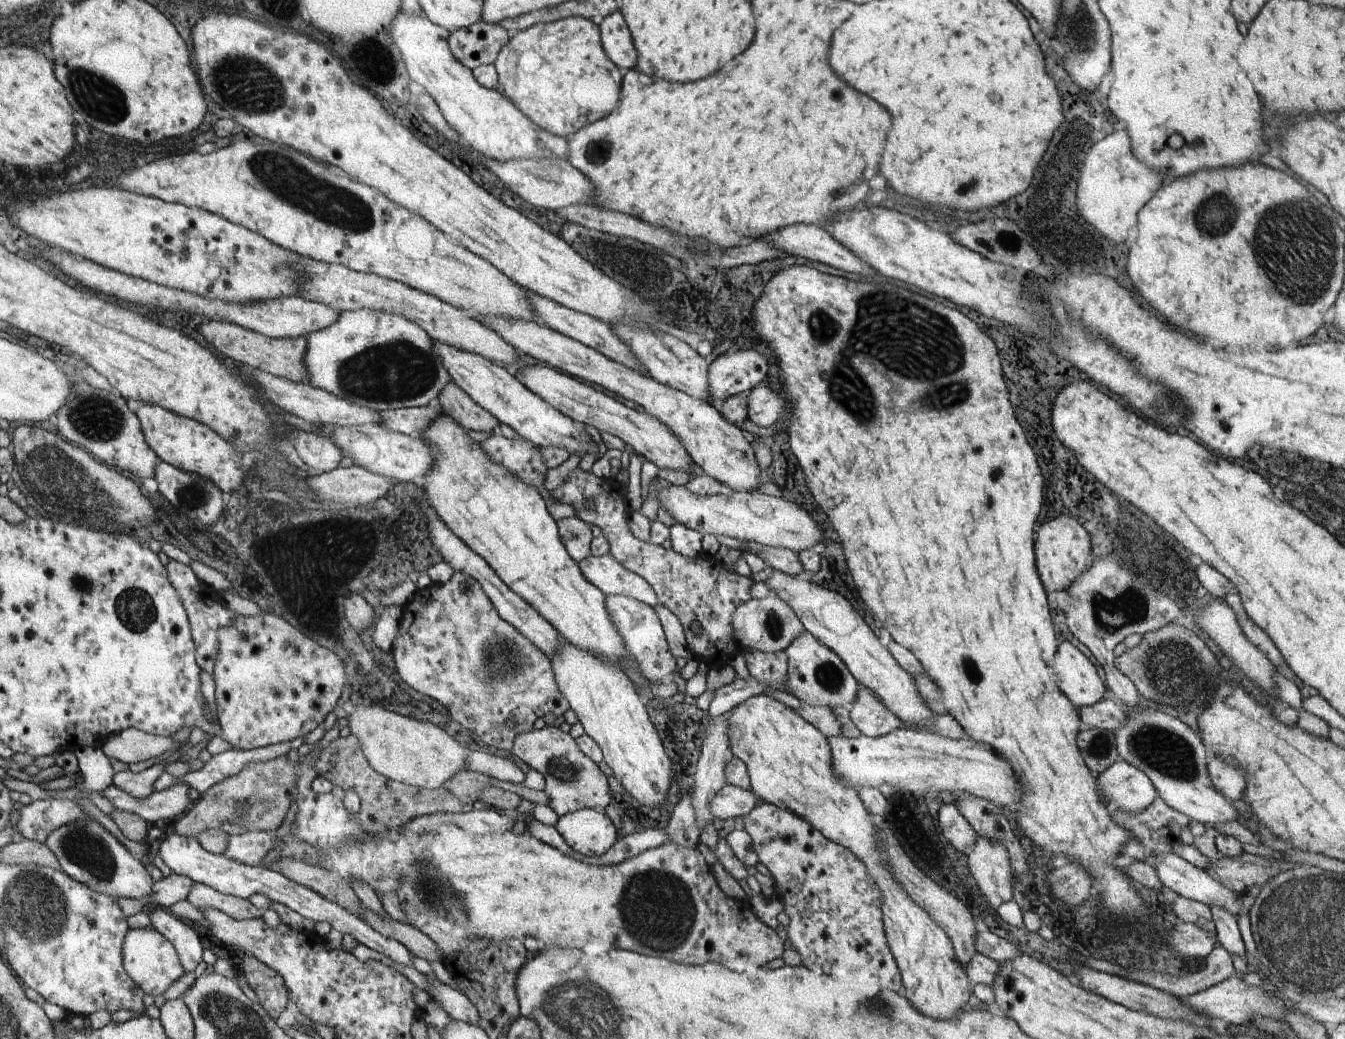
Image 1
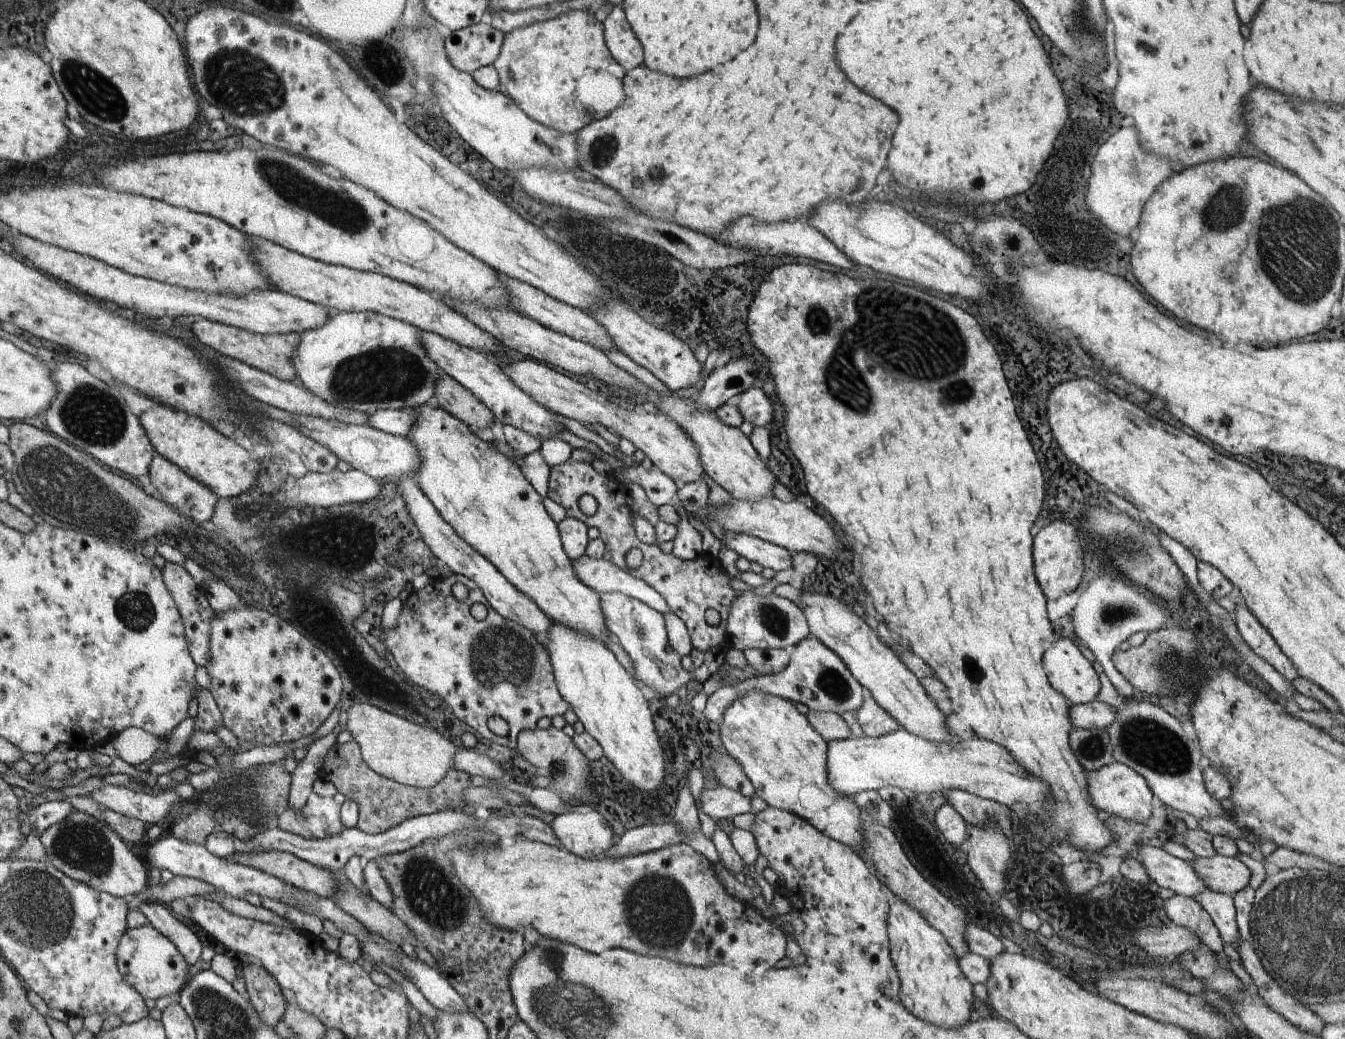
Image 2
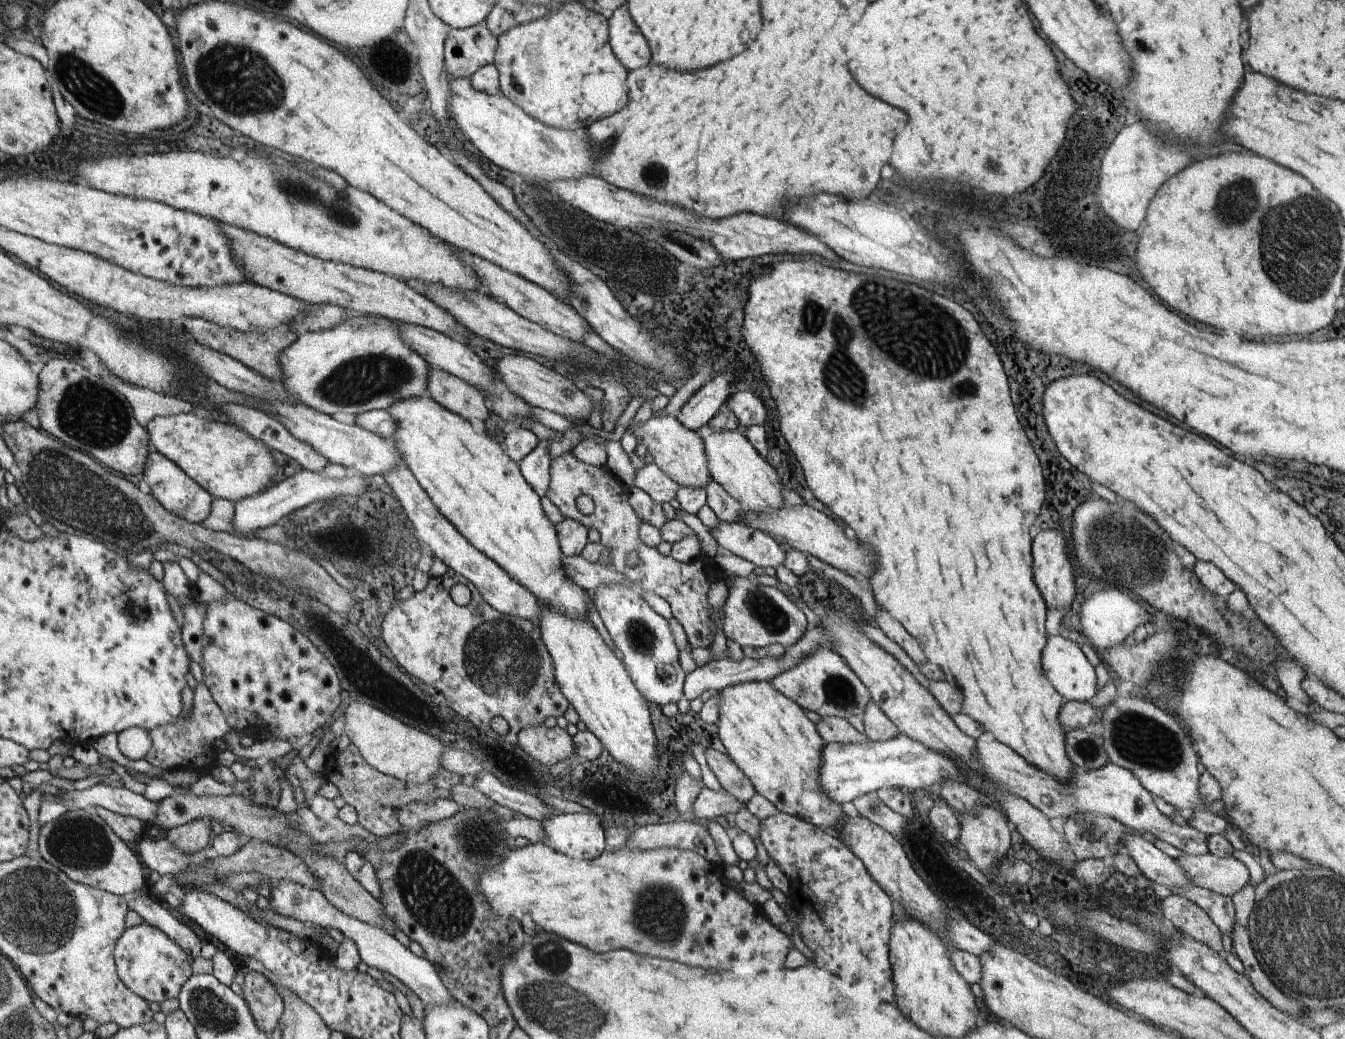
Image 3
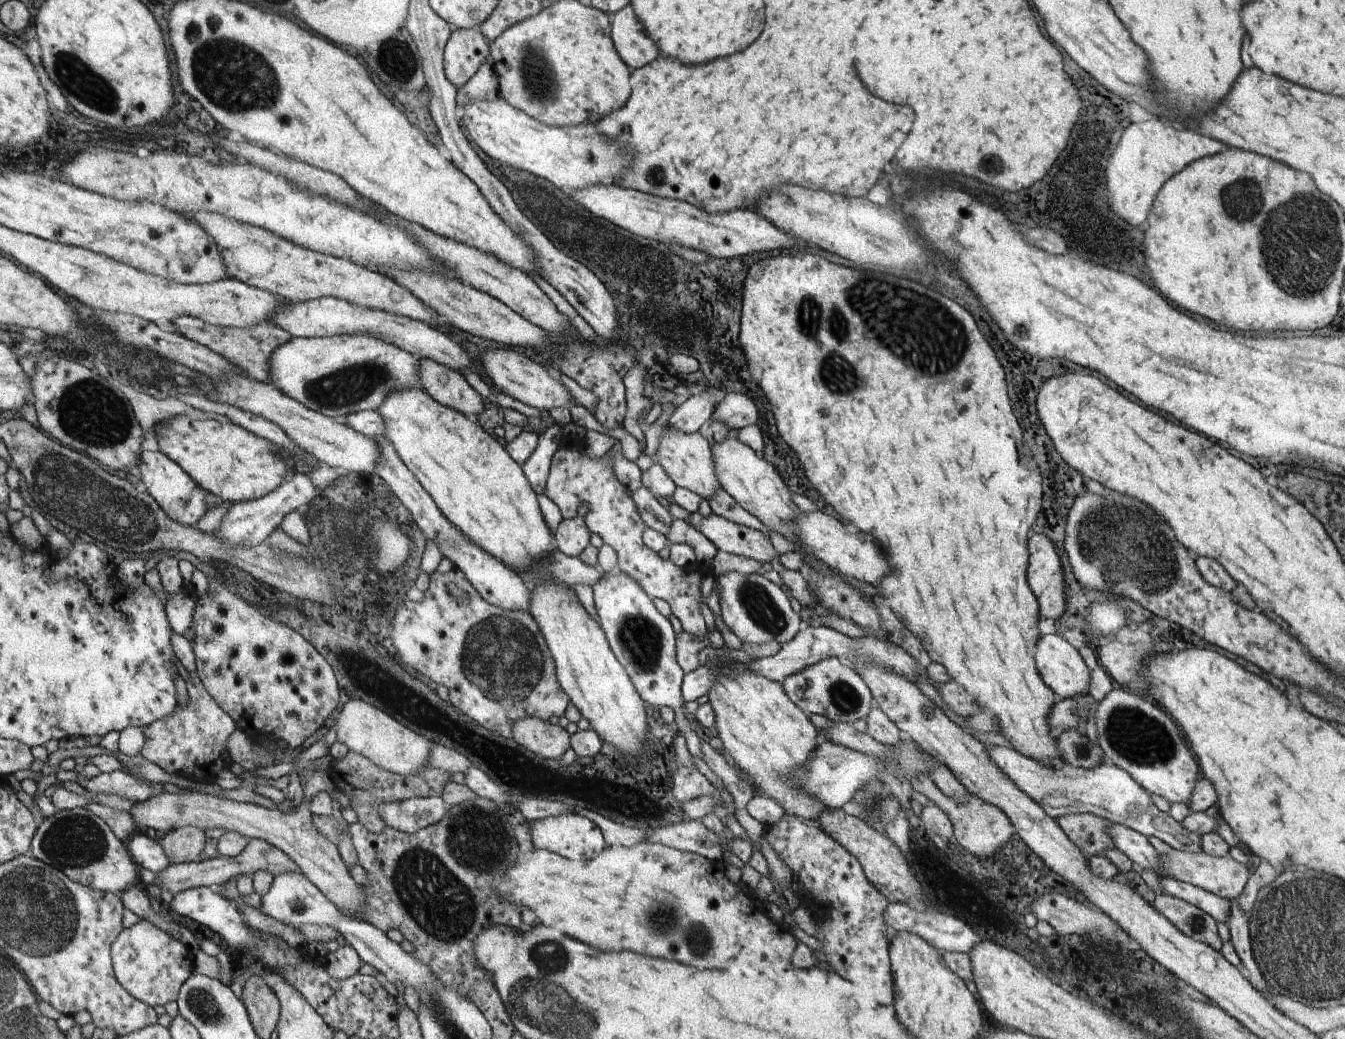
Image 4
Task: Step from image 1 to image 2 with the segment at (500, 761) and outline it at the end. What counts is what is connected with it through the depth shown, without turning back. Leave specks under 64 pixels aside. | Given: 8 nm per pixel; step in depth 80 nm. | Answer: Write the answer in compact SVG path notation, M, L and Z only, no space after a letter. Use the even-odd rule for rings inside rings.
M465 747L456 751L452 759L453 769L465 772L469 776L485 776L489 779L501 780L503 768L496 764L490 757L475 752L474 749Z

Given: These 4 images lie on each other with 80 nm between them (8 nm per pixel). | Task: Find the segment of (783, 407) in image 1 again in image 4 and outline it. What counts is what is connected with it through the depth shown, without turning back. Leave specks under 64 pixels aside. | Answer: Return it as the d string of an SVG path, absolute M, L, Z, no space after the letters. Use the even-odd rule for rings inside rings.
M732 392L731 394L727 393L726 397L721 402L718 402L709 422L714 420L715 422L723 423L729 430L740 430L749 425L756 425L758 418L758 408L749 397Z

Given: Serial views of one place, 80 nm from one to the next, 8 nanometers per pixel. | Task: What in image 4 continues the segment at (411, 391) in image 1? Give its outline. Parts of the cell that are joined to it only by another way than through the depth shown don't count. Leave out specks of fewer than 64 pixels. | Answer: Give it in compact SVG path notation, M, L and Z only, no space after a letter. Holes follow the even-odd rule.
M372 335L292 337L270 356L270 383L285 395L329 419L378 410L387 394L403 388L422 388L419 358Z

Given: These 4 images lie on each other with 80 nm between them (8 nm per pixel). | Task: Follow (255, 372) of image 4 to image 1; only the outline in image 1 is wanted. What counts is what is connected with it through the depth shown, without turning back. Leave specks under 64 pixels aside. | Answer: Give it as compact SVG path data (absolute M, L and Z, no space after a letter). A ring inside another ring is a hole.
M210 319L206 324L200 326L200 334L208 344L212 344L218 352L222 352L224 356L230 356L232 360L241 362L243 365L248 364L252 369L258 369L292 382L299 382L310 378L307 374L306 350L307 338L296 337L285 339L269 338L268 335L257 333L238 326L236 323L224 322L220 319Z

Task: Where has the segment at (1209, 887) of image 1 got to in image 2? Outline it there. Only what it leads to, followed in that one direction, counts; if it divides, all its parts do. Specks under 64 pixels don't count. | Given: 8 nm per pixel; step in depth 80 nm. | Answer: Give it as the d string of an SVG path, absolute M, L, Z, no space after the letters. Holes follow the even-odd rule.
M1141 845L1135 858L1159 887L1170 888L1177 895L1195 898L1208 889L1189 863L1172 856L1161 847Z

